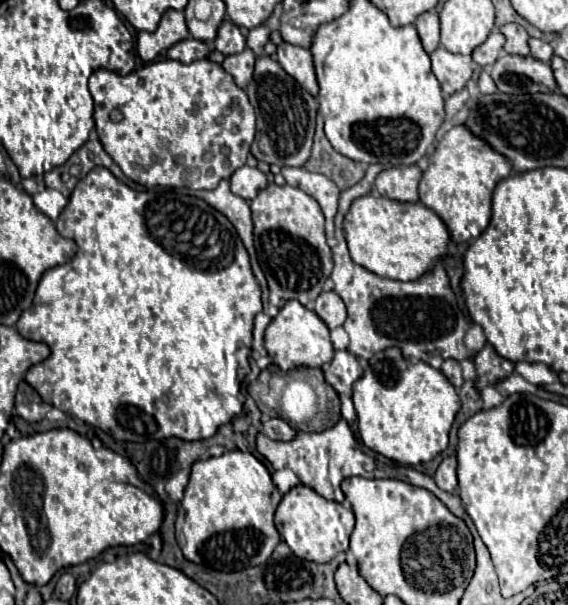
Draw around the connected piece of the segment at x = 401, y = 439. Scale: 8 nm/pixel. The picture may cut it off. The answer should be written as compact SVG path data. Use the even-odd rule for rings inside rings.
M398 348L382 350L368 360L368 368L352 386L352 400L362 442L400 466L418 466L444 452L454 416L460 410L460 398L444 374L426 362L410 364Z

